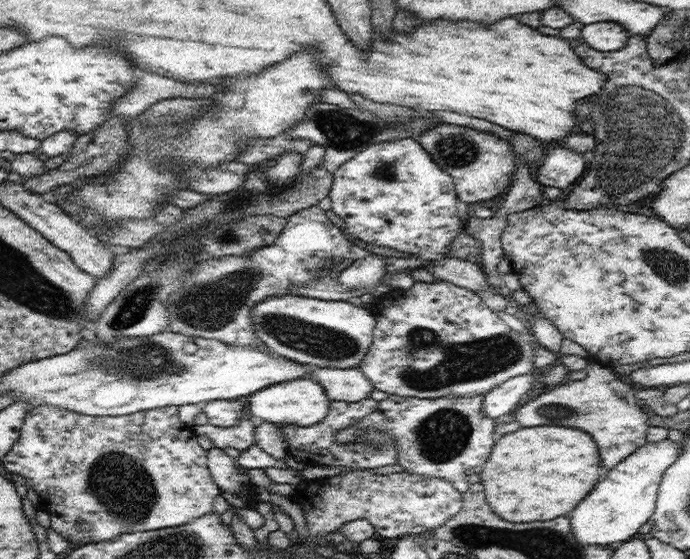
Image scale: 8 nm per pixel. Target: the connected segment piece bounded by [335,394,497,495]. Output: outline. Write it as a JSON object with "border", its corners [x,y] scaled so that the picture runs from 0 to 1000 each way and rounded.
{"border":[[[564,707],[551,716],[548,730],[528,751],[486,776],[491,794],[506,794],[532,766],[546,766],[567,776],[575,805],[575,830],[594,848],[614,848],[645,855],[654,868],[677,884],[681,873],[678,848],[683,835],[701,830],[716,801],[720,758],[699,733],[700,707],[635,712],[578,710]]]}

